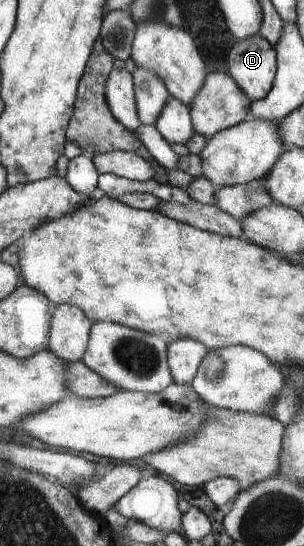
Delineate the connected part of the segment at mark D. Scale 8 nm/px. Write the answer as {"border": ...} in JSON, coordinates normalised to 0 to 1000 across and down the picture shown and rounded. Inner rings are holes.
{"border":[[[859,64],[786,73],[753,93],[753,134],[829,187],[882,176],[908,132],[908,86]]]}

